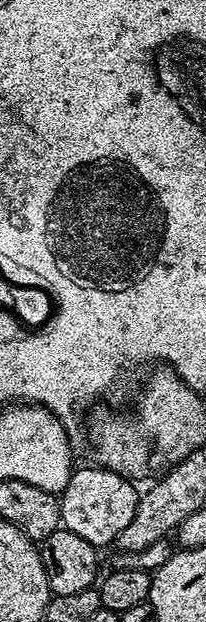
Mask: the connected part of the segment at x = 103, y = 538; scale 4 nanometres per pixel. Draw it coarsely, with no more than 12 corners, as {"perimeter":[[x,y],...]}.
{"perimeter":[[97,464],[60,495],[62,526],[96,548],[136,516],[140,490]]}

